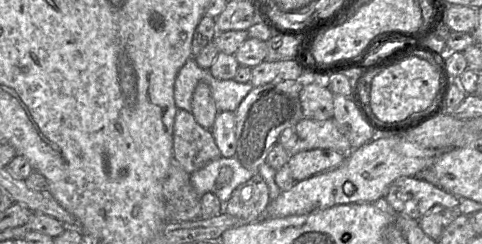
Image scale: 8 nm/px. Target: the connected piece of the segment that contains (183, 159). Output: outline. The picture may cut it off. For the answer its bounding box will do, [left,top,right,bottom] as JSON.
[173,109,219,174]

